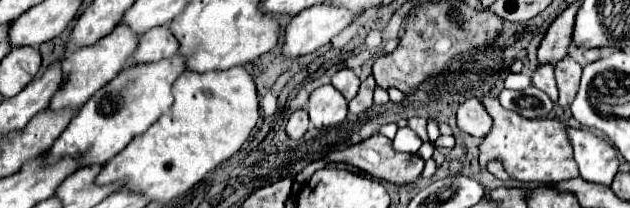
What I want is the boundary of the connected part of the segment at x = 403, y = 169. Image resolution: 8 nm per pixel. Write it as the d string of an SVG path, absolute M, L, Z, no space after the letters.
M375 134L355 146L349 146L343 150L336 150L328 153L324 158L311 162L307 168L304 168L295 176L295 181L300 184L305 184L311 179L313 172L326 167L329 162L345 162L345 164L351 164L351 166L357 166L359 170L371 174L373 178L381 178L381 180L389 180L389 182L395 182L395 184L409 184L413 182L415 178L419 178L421 170L423 170L423 160L417 156L417 154L401 154L401 152L393 152L391 148L391 142L381 136L381 134Z

